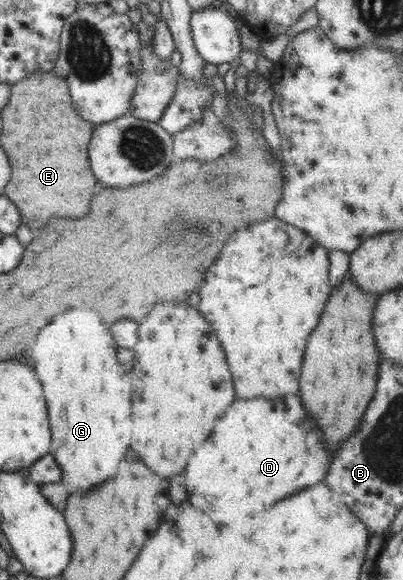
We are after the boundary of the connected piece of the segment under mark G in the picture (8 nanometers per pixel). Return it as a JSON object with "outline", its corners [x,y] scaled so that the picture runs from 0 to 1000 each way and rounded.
{"outline":[[[179,540],[189,557],[169,557],[154,543],[134,547],[134,557],[119,557],[89,591],[74,602],[79,626],[74,634],[89,640],[94,653],[109,667],[109,684],[117,695],[117,714],[127,740],[127,769],[122,783],[139,793],[154,810],[151,829],[166,848],[216,850],[231,840],[253,836],[285,821],[303,788],[323,767],[323,695],[328,695],[330,671],[325,650],[290,614],[290,593],[258,557],[248,557],[238,540]]]}

